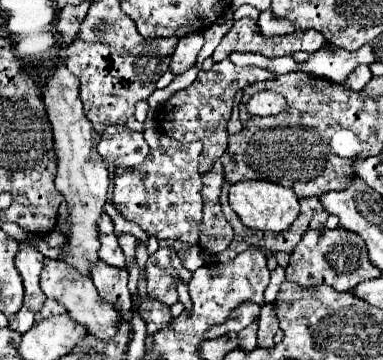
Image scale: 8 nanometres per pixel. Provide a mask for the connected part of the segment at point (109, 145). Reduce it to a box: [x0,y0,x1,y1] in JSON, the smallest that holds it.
[97,126,149,168]

